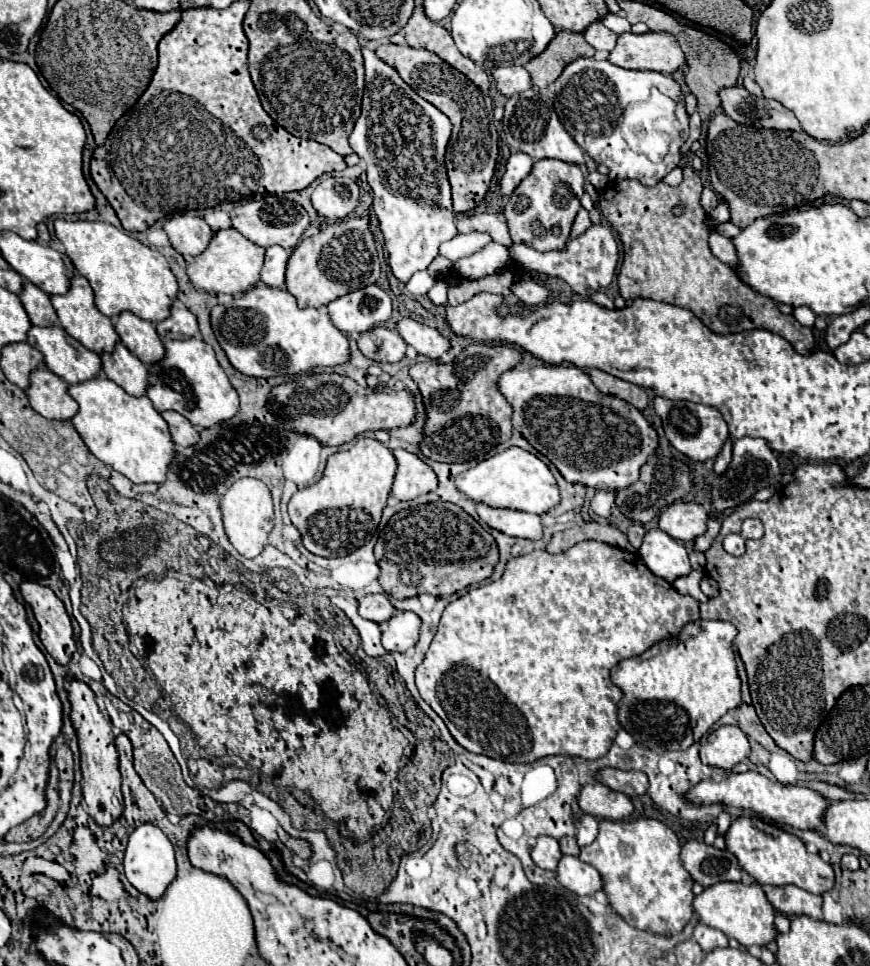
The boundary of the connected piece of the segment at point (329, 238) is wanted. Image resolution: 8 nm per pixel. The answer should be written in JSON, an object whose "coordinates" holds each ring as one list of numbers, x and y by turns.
{"coordinates":[[359,216,359,218,347,218,343,222,331,224,323,228,317,236,305,238,299,242,299,246,291,252,289,262,287,262,287,272,285,272,285,284,287,292,297,298,297,304,301,308,321,308,353,290,361,290,369,284,375,284,379,280,379,258,375,250,375,238,369,226,369,218]]}

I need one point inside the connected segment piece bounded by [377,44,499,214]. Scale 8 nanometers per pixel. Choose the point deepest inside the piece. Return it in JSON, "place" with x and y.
{"place":[471,156]}

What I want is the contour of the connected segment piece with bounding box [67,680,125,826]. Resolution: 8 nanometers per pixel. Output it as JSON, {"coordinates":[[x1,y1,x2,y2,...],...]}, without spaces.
{"coordinates":[[69,682,67,686,71,702,71,722,79,736,81,750,81,772,83,772,83,800,89,814,99,826,111,826,123,814,123,794,121,794,121,772,119,772,119,752,115,748,115,736,111,722,99,710,93,690,85,682]]}

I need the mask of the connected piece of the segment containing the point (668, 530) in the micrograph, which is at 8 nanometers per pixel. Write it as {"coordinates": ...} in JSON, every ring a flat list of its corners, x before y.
{"coordinates":[[673,502,659,514,657,526,673,540,689,542,707,530,707,520,709,514,701,504]]}

